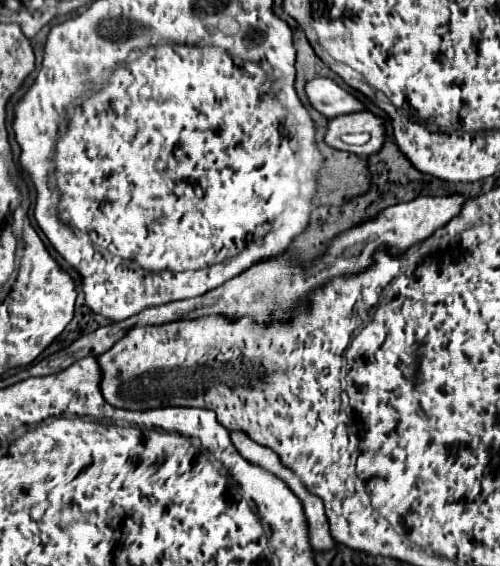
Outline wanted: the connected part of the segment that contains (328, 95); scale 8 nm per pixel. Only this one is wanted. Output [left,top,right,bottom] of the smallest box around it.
[306,78,366,118]

